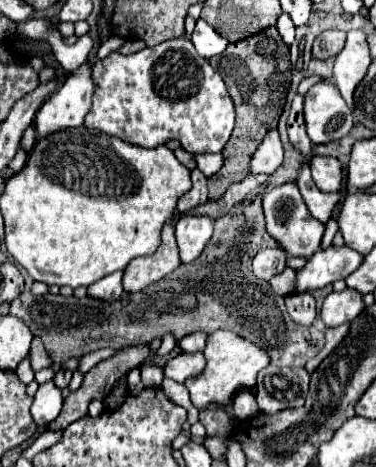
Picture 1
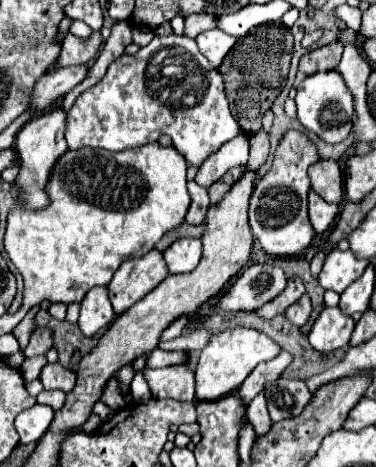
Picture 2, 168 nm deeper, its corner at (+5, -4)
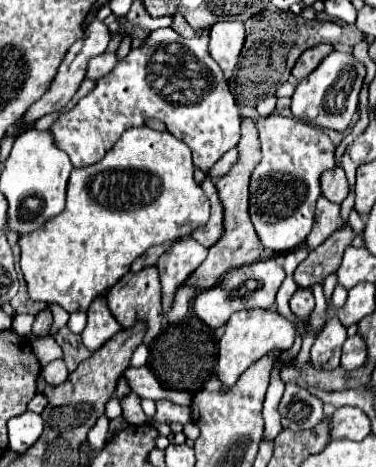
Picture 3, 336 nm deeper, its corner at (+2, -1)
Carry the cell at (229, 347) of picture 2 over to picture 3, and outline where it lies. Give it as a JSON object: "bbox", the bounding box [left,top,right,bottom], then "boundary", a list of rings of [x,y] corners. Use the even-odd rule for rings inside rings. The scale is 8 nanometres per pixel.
{"bbox":[214,309,294,387],"boundary":[[[268,309],[238,311],[230,317],[230,321],[226,323],[224,335],[218,341],[218,363],[216,363],[214,375],[222,385],[232,387],[238,381],[238,377],[260,357],[272,351],[290,349],[292,343],[294,343],[294,325],[282,315],[278,315],[276,311],[268,311]]]}

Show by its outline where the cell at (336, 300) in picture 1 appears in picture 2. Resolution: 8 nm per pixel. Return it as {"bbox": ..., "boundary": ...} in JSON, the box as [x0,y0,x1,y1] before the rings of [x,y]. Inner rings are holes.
{"bbox":[309,308,355,354],"boundary":[[[325,308],[309,332],[309,344],[321,354],[329,354],[337,348],[345,348],[353,332],[355,322],[339,308]]]}

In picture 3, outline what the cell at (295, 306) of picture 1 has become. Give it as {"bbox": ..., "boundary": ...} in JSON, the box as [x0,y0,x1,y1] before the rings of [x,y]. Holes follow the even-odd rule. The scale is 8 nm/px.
{"bbox":[290,289,314,319],"boundary":[[[298,289],[290,299],[290,309],[298,319],[306,319],[314,309],[314,297],[310,289]]]}

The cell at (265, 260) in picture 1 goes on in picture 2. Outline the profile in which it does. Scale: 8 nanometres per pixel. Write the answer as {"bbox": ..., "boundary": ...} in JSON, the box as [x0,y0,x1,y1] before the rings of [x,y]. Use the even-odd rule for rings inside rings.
{"bbox":[217,264,287,310],"boundary":[[[253,264],[243,270],[237,282],[221,296],[217,310],[257,310],[277,298],[287,286],[285,274],[273,264]]]}

